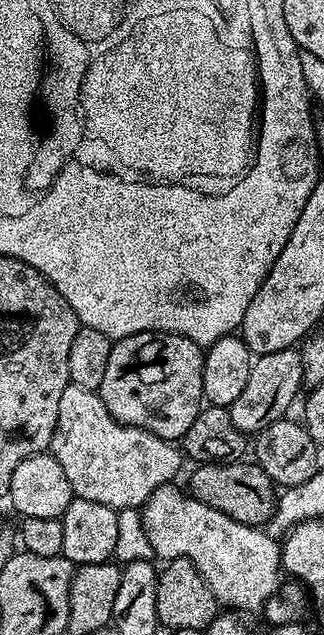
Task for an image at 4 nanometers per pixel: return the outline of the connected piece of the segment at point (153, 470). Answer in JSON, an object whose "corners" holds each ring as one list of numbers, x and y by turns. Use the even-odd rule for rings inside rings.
{"corners":[[73,383,67,385,65,394,61,394,61,403,57,406,57,426,49,451,57,458,57,462,61,462,61,470,65,470,65,478,69,478,69,486,75,496,89,498,89,502,101,502,101,506,116,510,142,509,153,490,172,483,179,467,185,464,184,453,172,441,163,440,149,430,122,424,113,418,113,414,109,414,98,392,90,392]]}

